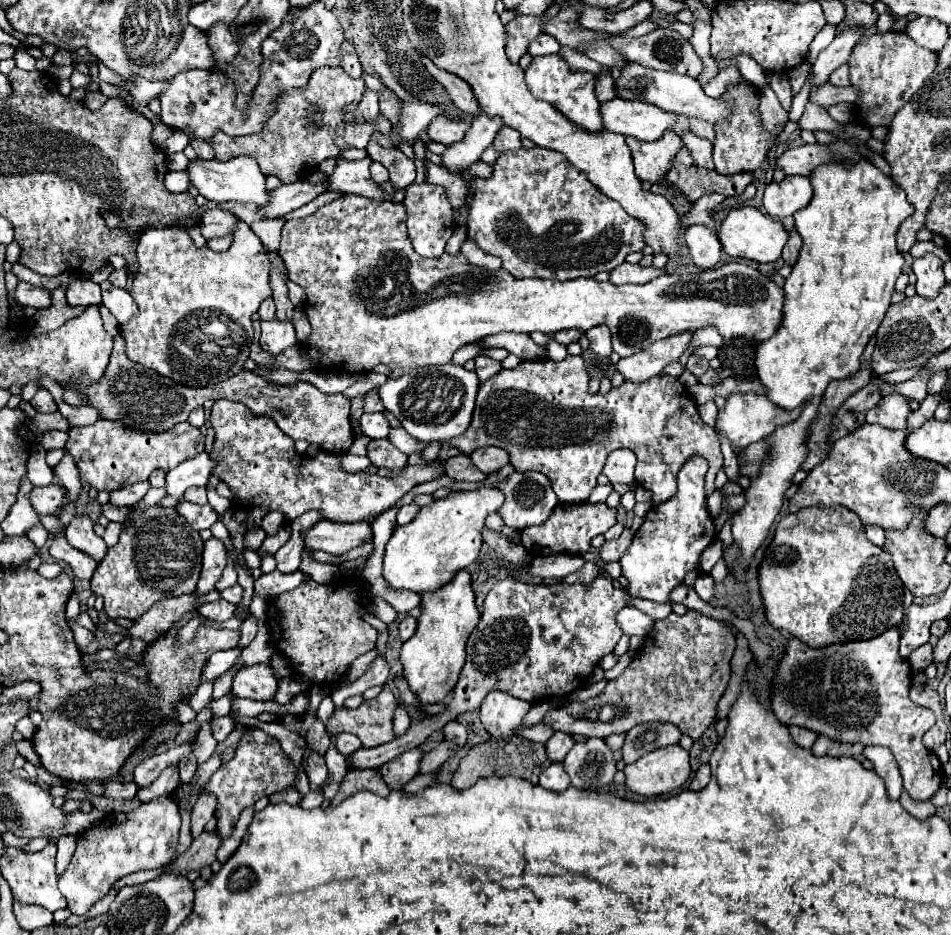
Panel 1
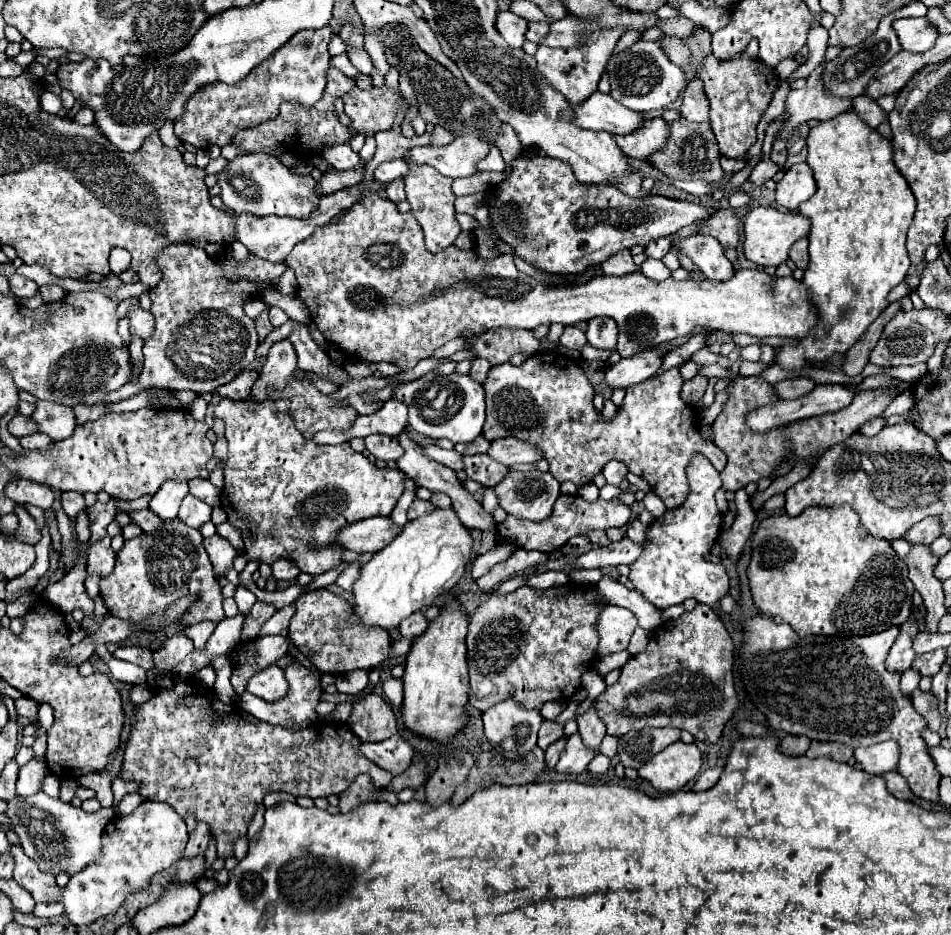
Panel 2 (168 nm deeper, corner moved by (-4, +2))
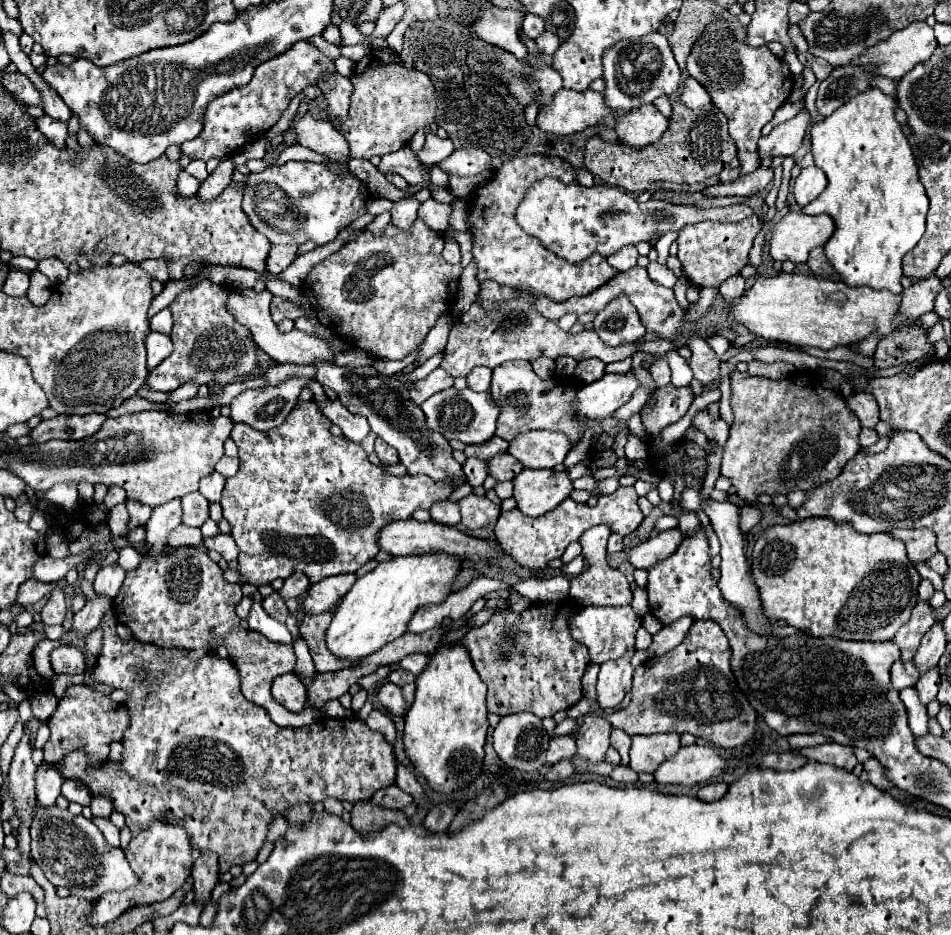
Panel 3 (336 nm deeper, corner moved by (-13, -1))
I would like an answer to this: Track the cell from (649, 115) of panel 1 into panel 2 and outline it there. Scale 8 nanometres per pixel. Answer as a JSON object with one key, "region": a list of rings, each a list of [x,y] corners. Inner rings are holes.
{"region":[[[593,92],[581,104],[571,106],[571,110],[573,110],[573,124],[587,130],[627,134],[635,132],[635,128],[643,124],[643,116],[639,112],[623,108],[609,94],[601,92]]]}

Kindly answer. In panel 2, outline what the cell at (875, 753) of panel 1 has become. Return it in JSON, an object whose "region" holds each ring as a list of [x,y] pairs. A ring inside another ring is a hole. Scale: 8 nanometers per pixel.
{"region":[[[889,740],[889,742],[873,744],[867,748],[857,748],[853,756],[865,772],[883,774],[883,772],[891,772],[897,768],[899,746],[893,740]]]}

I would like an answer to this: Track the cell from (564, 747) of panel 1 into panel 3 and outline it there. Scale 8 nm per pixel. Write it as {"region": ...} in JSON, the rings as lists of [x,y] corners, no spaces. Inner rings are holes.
{"region":[[[560,759],[558,763],[550,765],[548,773],[546,773],[546,779],[548,781],[562,781],[566,777],[570,777],[574,773],[574,763],[572,759]]]}

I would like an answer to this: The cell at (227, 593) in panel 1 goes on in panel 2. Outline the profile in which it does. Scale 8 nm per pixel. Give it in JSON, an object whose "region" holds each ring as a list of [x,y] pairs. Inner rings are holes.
{"region":[[[239,586],[237,592],[235,592],[235,602],[237,602],[237,606],[239,606],[239,614],[247,616],[249,610],[251,610],[251,606],[257,602],[257,598],[255,598],[255,594],[251,594],[247,588]]]}

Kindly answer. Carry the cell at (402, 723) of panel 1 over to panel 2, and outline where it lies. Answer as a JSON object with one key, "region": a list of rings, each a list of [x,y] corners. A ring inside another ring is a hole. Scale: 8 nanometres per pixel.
{"region":[[[393,736],[393,738],[387,738],[383,742],[375,742],[375,744],[363,742],[361,752],[371,762],[375,762],[379,768],[391,772],[393,776],[403,774],[409,768],[411,758],[413,758],[411,746],[401,736]]]}

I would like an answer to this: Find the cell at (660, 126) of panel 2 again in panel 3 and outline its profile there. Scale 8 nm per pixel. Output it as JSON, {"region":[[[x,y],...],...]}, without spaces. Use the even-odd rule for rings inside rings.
{"region":[[[644,105],[616,119],[618,141],[630,147],[648,147],[656,143],[666,129],[668,119],[654,105]]]}

